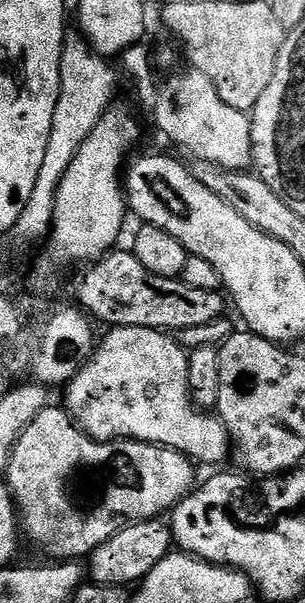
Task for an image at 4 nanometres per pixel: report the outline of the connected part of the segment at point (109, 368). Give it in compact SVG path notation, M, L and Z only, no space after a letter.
M117 326L99 339L92 357L80 367L63 391L64 402L80 431L90 435L95 442L131 440L149 442L169 450L178 450L188 455L193 463L205 462L216 466L230 458L228 430L219 417L212 412L201 412L192 405L188 395L189 351L179 345L171 333L137 326Z

